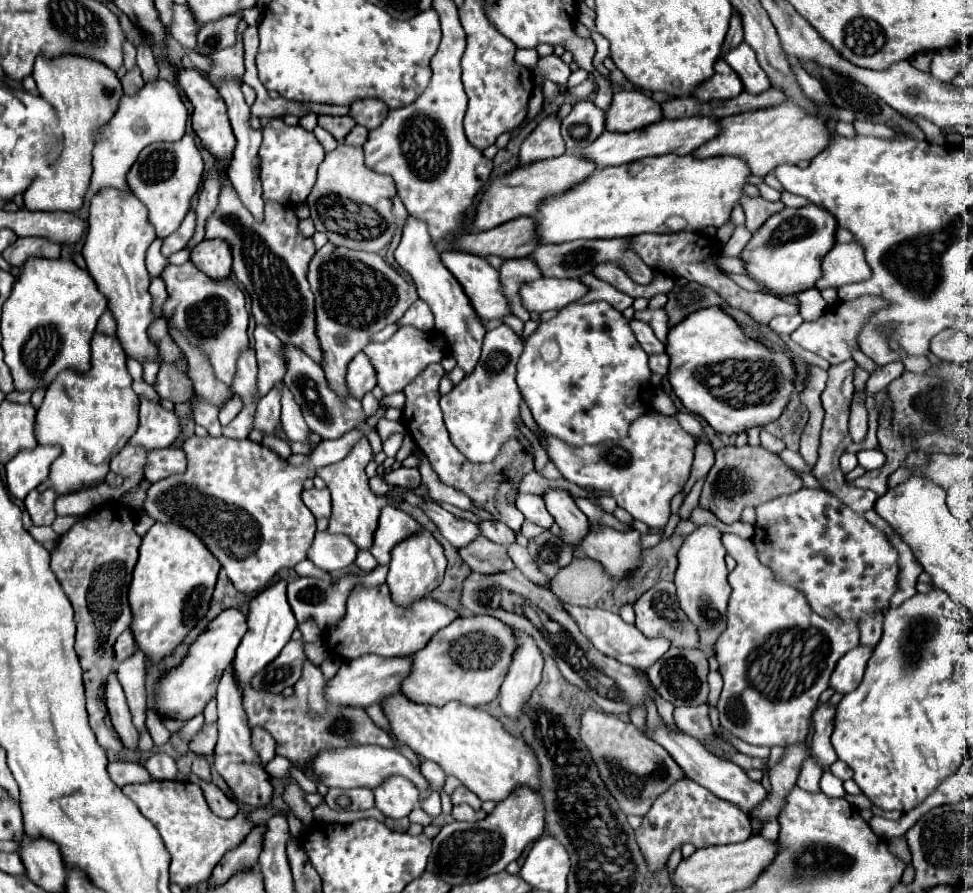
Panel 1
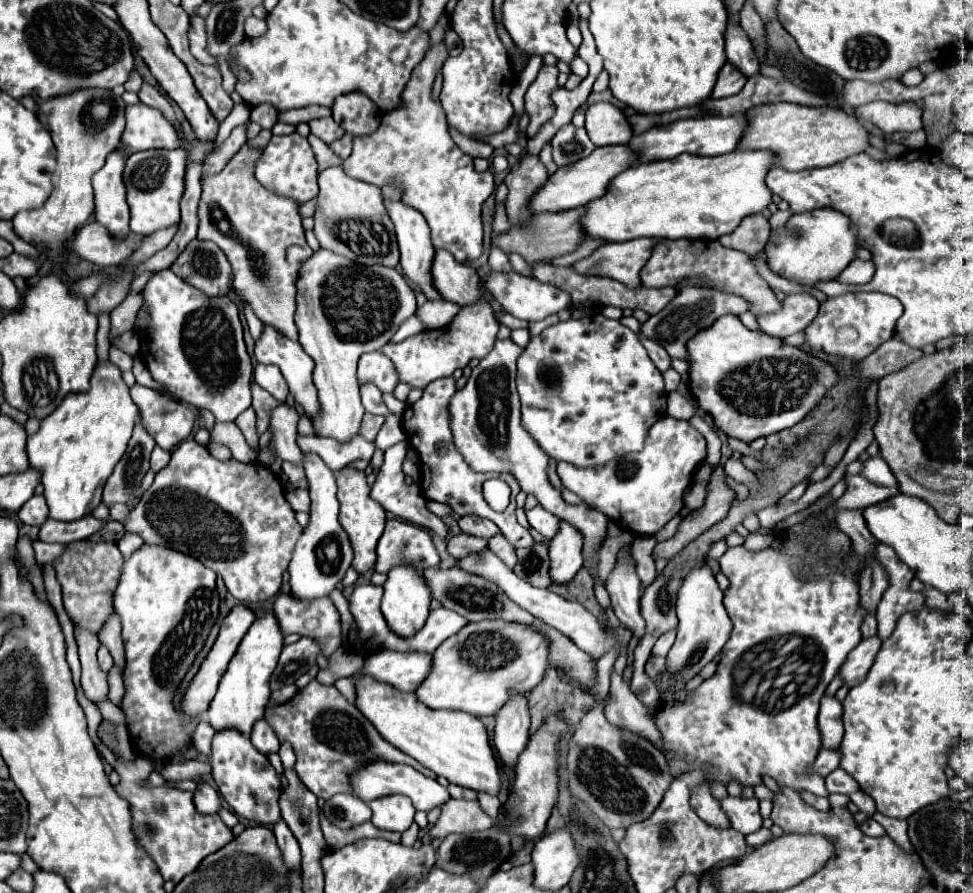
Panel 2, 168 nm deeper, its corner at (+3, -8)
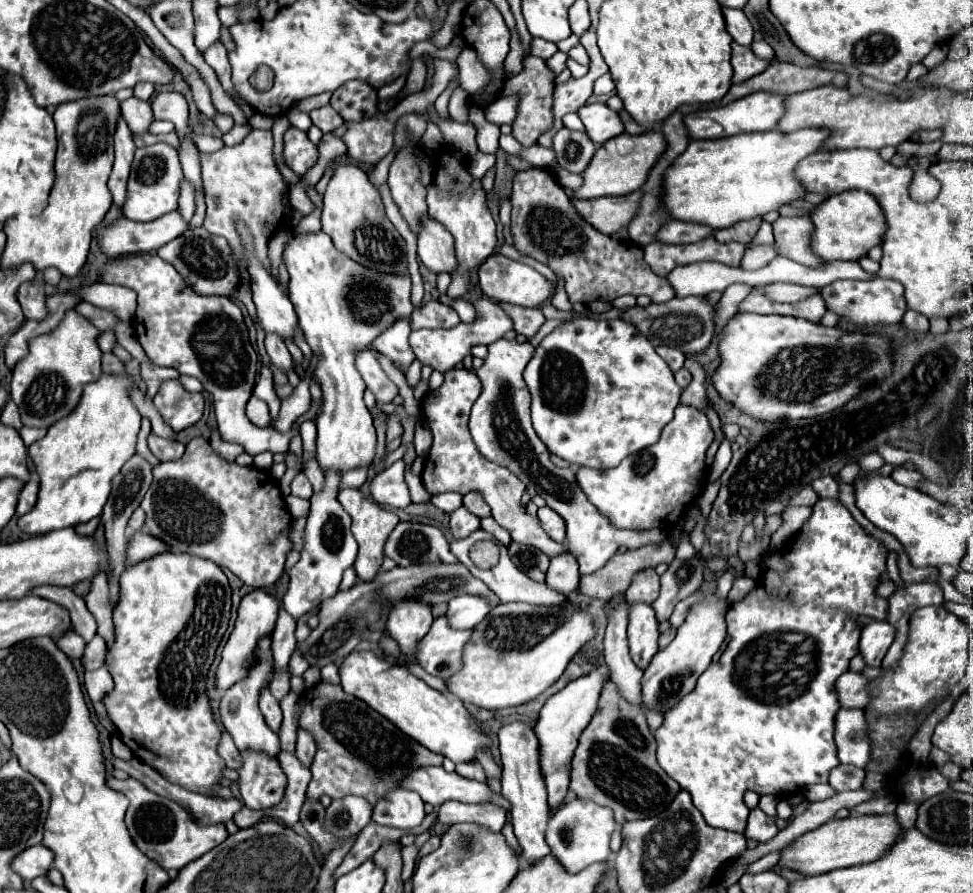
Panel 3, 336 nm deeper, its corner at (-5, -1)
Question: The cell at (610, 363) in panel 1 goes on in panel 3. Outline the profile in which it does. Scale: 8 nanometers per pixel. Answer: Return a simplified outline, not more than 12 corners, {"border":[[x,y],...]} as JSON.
{"border":[[623,319],[561,323],[525,367],[553,455],[617,467],[681,397]]}

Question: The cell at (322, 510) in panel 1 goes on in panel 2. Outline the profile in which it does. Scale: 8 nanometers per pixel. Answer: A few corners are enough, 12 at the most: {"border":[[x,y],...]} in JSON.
{"border":[[305,488],[285,492],[295,512],[309,512],[311,500]]}

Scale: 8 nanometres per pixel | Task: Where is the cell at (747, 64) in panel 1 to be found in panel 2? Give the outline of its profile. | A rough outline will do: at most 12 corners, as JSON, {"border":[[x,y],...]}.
{"border":[[731,20],[725,32],[727,60],[745,76],[759,72],[759,60],[745,30]]}

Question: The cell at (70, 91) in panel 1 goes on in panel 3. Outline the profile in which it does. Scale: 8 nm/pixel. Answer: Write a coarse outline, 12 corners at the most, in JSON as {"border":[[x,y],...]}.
{"border":[[113,95],[55,107],[43,215],[5,221],[3,267],[75,277],[111,207]]}

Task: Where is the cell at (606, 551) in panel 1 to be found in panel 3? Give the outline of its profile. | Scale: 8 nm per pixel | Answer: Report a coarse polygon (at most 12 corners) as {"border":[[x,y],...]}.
{"border":[[647,603],[629,605],[629,647],[639,669],[657,653],[657,619]]}

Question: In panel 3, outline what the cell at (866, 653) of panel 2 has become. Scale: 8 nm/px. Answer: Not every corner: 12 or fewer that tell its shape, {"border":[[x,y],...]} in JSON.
{"border":[[889,623],[865,625],[859,649],[865,665],[881,667],[895,639]]}

